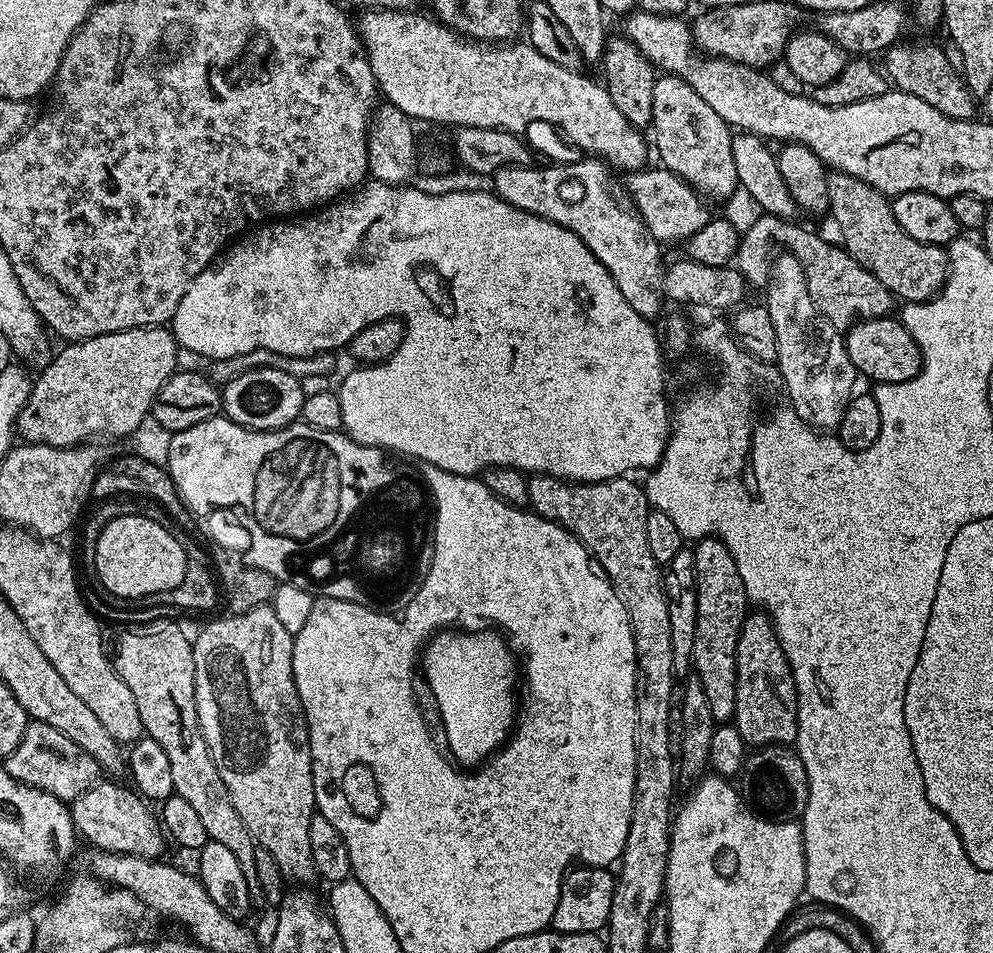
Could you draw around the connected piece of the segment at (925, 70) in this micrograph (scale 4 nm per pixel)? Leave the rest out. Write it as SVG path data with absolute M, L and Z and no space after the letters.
M897 42L883 53L883 71L889 81L899 91L906 94L914 94L914 98L922 98L922 102L934 106L934 110L942 110L955 120L970 120L977 115L977 97L966 86L963 75L950 62L946 62L946 54L943 47L937 44L904 44Z

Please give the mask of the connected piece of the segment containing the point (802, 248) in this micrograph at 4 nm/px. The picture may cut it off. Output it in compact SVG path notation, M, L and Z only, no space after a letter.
M760 214L757 217L757 220L748 229L746 227L743 229L740 246L737 248L734 257L735 267L740 269L749 285L761 284L761 286L764 286L769 283L770 257L773 255L772 247L775 244L784 243L783 247L791 252L794 258L798 258L798 262L802 262L802 270L806 274L806 286L810 290L810 298L814 298L814 306L818 306L820 314L825 316L836 328L844 330L861 320L882 318L893 311L891 309L892 303L894 303L892 292L886 290L886 286L882 286L882 282L878 282L878 278L874 278L874 274L865 270L839 243L831 244L830 241L823 240L818 233L807 232L806 229L792 224L796 222L785 222L778 216Z

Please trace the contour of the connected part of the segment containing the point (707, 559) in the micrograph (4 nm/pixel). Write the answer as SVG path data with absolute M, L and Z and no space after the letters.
M706 536L694 544L694 566L696 567L696 629L694 630L694 650L690 657L694 675L702 682L702 690L706 690L706 698L710 702L710 714L714 714L717 722L728 722L736 715L736 651L738 650L738 634L744 625L744 617L750 611L750 601L746 594L746 586L742 582L742 574L738 574L738 562L734 562L734 554L716 536Z

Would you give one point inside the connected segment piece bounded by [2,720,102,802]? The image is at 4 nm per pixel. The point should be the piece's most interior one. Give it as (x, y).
(45, 759)

